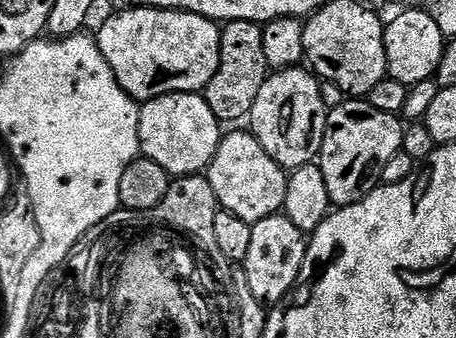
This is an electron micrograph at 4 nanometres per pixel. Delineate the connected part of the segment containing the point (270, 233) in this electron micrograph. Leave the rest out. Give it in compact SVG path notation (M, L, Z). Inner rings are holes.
M283 212L252 222L250 248L242 264L246 271L246 283L250 283L250 291L254 291L254 299L258 299L261 305L279 305L284 296L296 286L302 263L306 259L308 242L306 234L294 227L294 223L290 223L290 219Z

